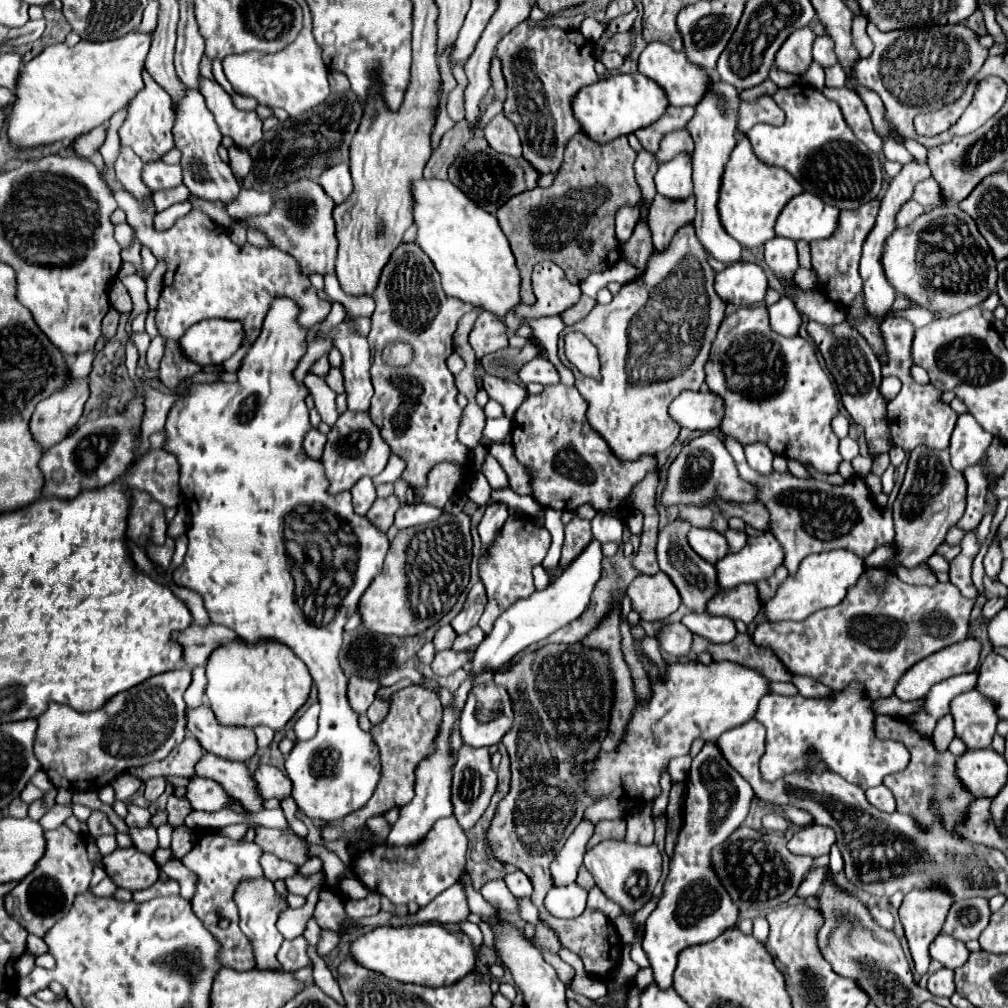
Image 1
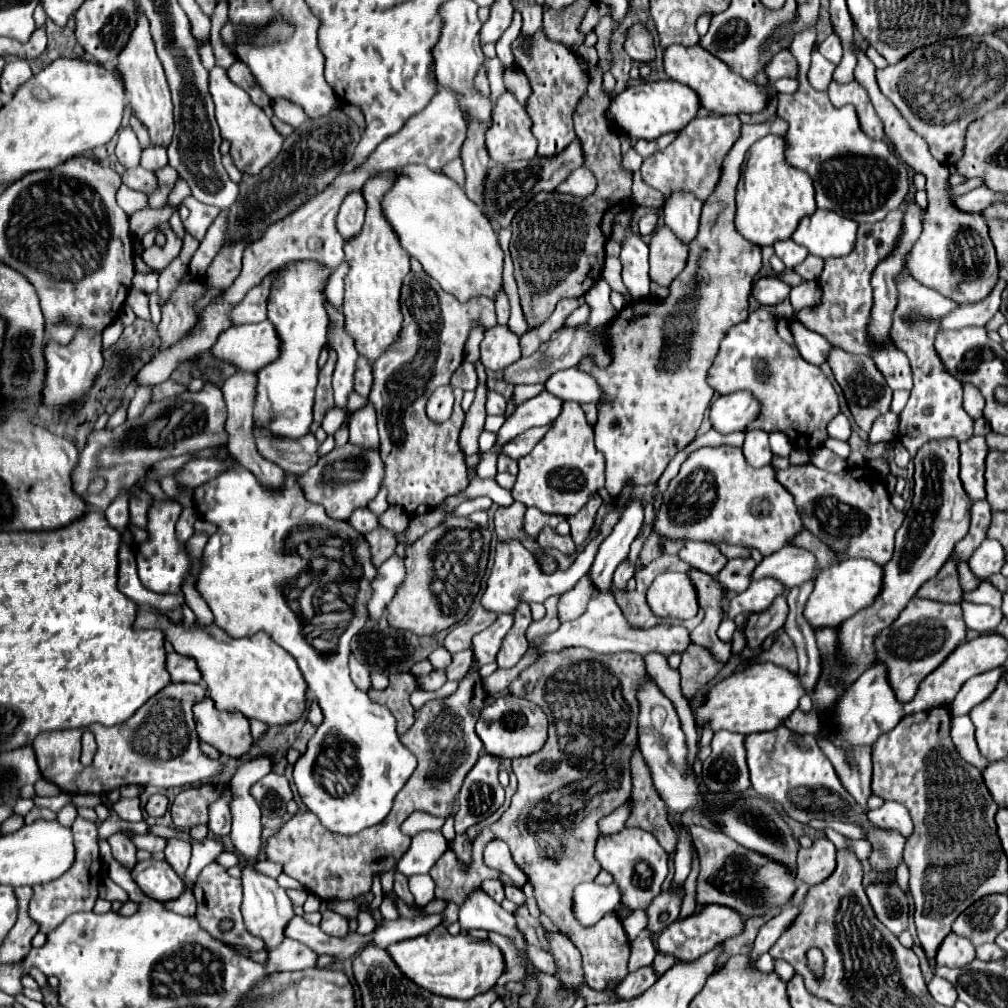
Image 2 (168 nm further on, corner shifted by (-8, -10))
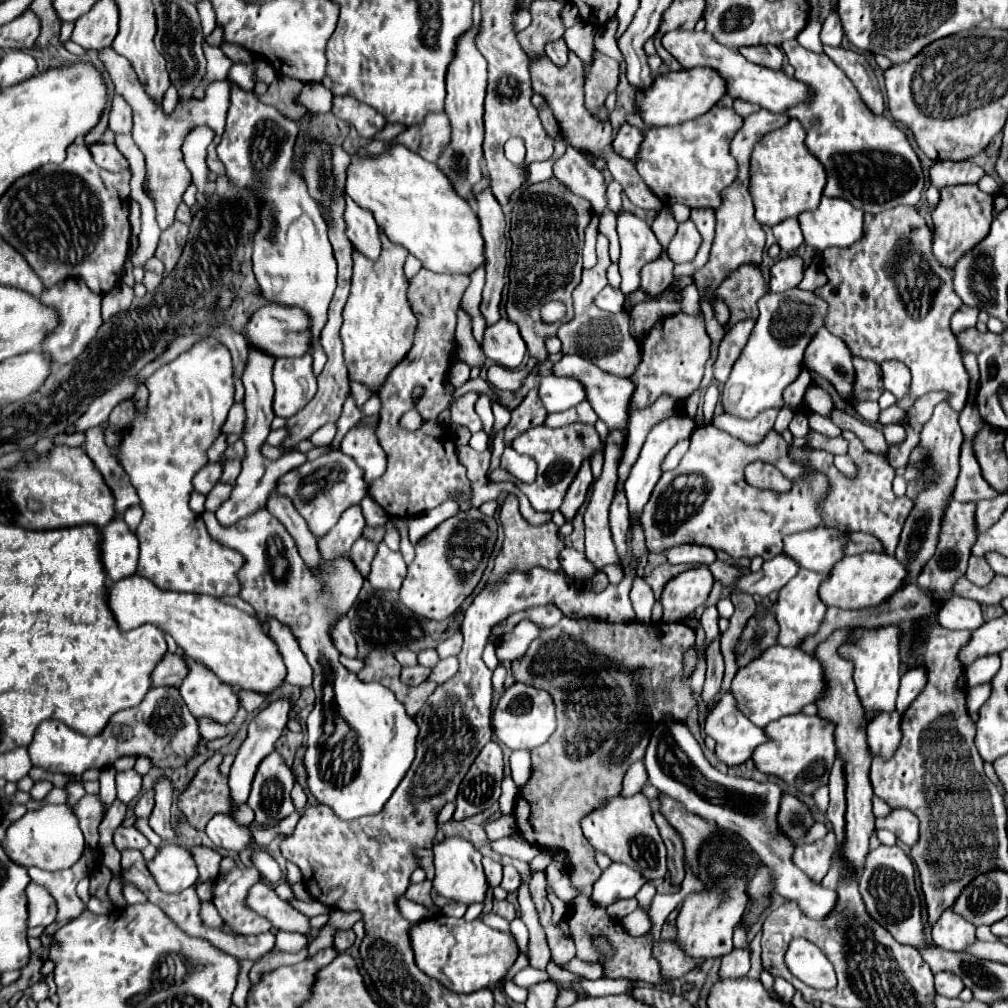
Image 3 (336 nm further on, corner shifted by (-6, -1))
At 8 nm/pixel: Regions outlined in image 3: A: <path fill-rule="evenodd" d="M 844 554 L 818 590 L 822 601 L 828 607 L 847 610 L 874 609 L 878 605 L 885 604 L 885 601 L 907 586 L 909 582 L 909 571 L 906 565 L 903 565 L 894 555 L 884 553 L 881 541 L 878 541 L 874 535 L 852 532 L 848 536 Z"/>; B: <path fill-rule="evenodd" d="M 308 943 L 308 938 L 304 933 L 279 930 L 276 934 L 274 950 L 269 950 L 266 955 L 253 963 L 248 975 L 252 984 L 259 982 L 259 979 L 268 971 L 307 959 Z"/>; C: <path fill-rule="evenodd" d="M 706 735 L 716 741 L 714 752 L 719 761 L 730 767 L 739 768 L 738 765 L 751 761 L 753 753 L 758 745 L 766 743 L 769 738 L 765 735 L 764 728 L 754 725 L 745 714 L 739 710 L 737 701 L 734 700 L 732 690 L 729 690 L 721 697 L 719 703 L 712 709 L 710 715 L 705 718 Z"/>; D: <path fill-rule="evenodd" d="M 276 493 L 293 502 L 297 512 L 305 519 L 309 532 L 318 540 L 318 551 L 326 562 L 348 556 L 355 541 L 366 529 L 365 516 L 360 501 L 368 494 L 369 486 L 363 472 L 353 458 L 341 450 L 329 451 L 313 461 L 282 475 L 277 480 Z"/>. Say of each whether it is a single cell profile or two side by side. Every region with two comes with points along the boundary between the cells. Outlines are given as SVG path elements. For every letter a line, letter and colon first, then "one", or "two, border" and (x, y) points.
A: two, border (883, 552), (865, 551), (845, 555)
B: two, border (306, 947), (296, 952), (273, 950)
C: one
D: two, border (359, 504), (349, 506), (340, 515), (338, 521), (318, 540)

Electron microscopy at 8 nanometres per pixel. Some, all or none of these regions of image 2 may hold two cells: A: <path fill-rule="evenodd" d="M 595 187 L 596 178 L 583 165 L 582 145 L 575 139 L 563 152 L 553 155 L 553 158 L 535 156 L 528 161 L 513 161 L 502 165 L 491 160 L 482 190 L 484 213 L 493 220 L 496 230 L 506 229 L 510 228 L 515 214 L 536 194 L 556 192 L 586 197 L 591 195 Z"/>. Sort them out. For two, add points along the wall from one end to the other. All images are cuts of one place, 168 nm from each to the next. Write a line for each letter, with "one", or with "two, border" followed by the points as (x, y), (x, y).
A: two, border (582, 165), (577, 167), (561, 182), (555, 191)

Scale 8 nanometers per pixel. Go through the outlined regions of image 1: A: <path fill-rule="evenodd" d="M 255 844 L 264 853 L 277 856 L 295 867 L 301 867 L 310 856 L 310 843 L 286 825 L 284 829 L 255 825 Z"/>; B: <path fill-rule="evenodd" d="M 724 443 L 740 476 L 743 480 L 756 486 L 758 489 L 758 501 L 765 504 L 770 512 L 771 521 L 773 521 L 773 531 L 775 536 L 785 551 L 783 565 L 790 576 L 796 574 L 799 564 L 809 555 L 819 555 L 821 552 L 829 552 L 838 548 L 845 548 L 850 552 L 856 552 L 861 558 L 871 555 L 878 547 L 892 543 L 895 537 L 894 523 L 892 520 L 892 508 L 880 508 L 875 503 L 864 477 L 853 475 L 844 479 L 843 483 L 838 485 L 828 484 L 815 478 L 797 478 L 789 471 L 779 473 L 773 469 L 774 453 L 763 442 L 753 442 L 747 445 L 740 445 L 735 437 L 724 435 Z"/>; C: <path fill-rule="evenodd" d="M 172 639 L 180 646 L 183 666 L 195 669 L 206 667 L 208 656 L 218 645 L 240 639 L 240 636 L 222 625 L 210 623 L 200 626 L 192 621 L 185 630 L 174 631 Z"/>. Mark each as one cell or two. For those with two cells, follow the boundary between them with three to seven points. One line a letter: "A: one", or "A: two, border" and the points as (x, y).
A: one
B: two, border (744, 445), (743, 455), (745, 461), (753, 469), (764, 474), (774, 469)
C: one

